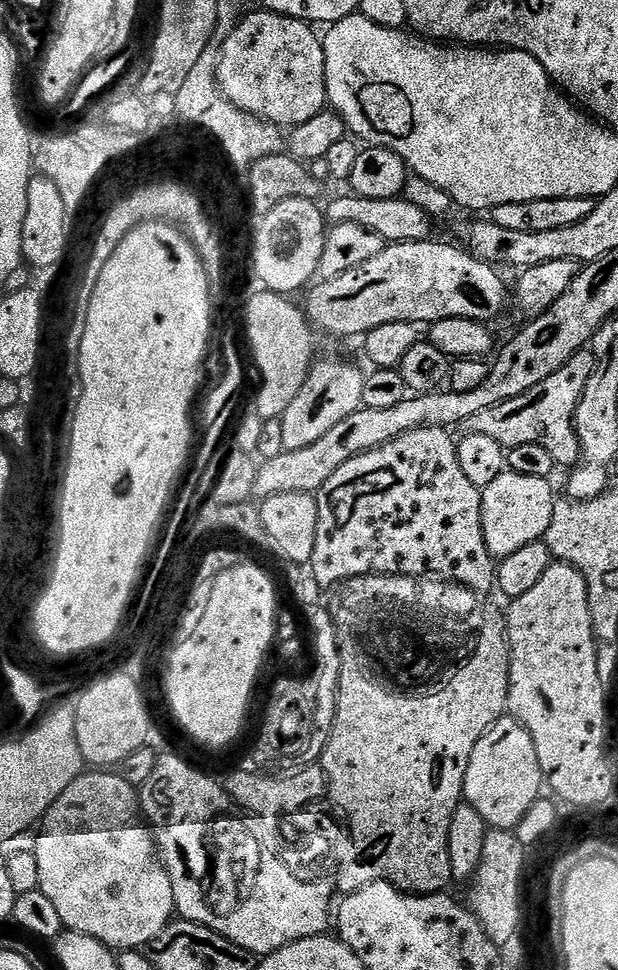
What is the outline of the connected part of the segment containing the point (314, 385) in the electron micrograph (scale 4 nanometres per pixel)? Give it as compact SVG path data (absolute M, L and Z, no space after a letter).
M336 360L319 364L309 371L302 390L298 390L294 402L290 402L283 416L279 417L280 440L284 443L282 448L285 452L302 450L302 446L318 442L322 434L334 430L334 426L338 426L342 418L350 418L350 414L354 414L362 406L362 386L365 377L363 371L359 372L348 364L339 364Z

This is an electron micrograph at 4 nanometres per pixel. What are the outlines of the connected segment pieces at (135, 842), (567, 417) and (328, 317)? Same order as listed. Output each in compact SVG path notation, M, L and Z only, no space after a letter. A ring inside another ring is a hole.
M85 771L52 803L43 817L35 850L39 892L54 902L65 929L98 938L113 950L140 950L162 935L173 919L176 912L174 890L163 859L158 855L153 833L142 819L137 789L131 788L123 775L111 776L108 772L111 771Z
M578 351L557 372L550 374L546 382L538 382L534 390L490 410L482 410L482 414L474 414L474 418L466 422L467 431L486 434L486 438L494 438L494 442L506 450L514 446L542 446L556 465L575 466L581 461L580 440L576 437L576 407L595 368L596 360L591 351Z
M429 238L409 244L388 244L378 258L346 270L338 278L320 280L307 293L309 324L332 336L363 338L370 330L390 322L406 320L417 326L431 326L437 320L462 318L488 322L491 316L502 315L508 296L510 300L509 289L508 292L504 289L500 277L503 275L455 243L435 244L434 241Z

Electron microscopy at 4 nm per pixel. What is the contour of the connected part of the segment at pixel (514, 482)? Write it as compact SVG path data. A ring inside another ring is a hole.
M506 470L482 489L482 538L486 538L486 550L490 550L497 561L522 550L522 546L530 546L530 542L544 539L558 499L550 485L548 480Z

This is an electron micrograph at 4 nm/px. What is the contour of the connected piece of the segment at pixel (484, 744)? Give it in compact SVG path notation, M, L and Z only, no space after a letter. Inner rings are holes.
M501 718L474 746L470 766L466 766L463 799L481 815L489 829L515 830L526 810L541 799L540 787L545 787L544 771L534 750L534 738L511 718Z

